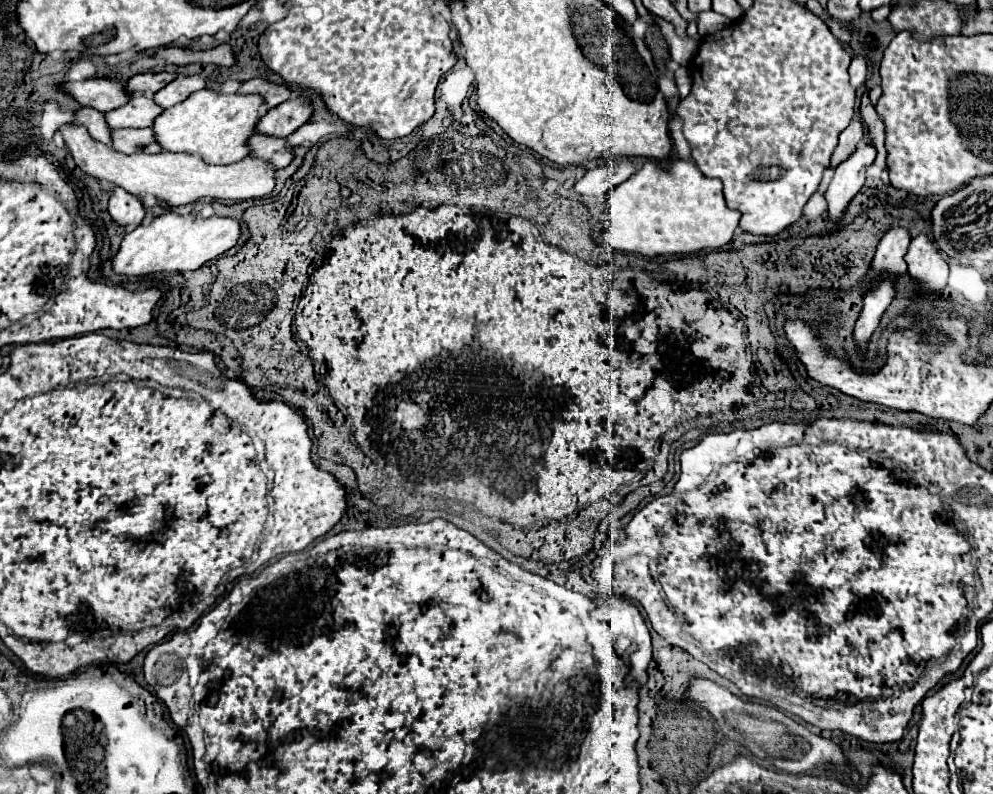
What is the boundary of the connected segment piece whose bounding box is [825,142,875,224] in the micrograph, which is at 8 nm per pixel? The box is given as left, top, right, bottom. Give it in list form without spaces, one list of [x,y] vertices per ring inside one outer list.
[[[863,142],[851,154],[851,158],[847,158],[835,168],[833,180],[825,192],[827,214],[831,224],[839,224],[843,220],[847,206],[861,192],[865,184],[865,170],[873,164],[873,160],[875,160],[875,148],[871,146],[871,142]]]

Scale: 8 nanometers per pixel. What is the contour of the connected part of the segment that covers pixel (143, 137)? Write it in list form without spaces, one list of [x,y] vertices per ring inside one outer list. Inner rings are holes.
[[[127,128],[127,130],[111,130],[111,148],[121,154],[157,154],[159,146],[153,140],[153,132],[149,128]]]

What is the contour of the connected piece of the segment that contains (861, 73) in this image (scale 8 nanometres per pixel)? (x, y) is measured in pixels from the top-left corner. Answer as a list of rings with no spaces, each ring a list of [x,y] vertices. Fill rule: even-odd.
[[[855,56],[855,58],[851,60],[851,66],[849,66],[851,86],[853,86],[853,88],[859,88],[859,86],[865,82],[865,74],[867,74],[865,58],[863,58],[863,56]]]

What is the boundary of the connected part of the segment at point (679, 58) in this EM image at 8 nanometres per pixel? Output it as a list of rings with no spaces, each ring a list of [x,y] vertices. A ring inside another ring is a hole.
[[[651,14],[651,16],[653,16],[653,20],[655,20],[655,24],[659,26],[659,32],[661,32],[661,34],[665,36],[665,40],[667,40],[671,60],[677,62],[677,64],[681,64],[681,66],[687,66],[687,64],[695,58],[699,44],[697,44],[695,40],[691,40],[689,36],[679,38],[679,36],[675,34],[675,30],[673,30],[673,24],[669,24],[667,20],[663,20],[663,18],[655,16],[655,14]]]

